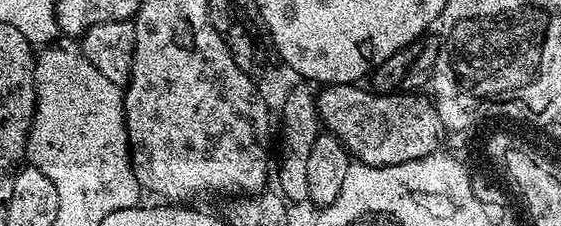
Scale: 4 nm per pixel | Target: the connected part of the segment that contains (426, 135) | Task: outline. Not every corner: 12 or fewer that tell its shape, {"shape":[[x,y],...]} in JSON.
{"shape":[[357,83],[317,93],[321,127],[359,164],[439,151],[438,109],[422,94]]}

